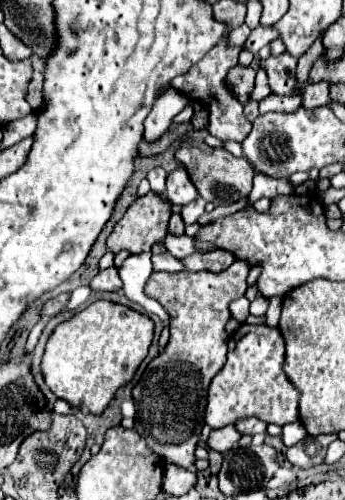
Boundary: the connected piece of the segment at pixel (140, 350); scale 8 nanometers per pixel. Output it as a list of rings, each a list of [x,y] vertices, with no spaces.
[[[95,301],[55,327],[41,359],[43,379],[53,395],[71,407],[101,415],[115,391],[135,375],[149,351],[151,339],[153,321],[149,315],[121,303]]]

